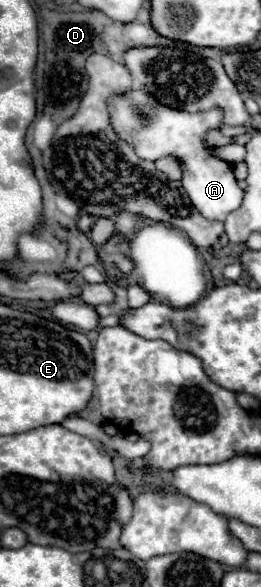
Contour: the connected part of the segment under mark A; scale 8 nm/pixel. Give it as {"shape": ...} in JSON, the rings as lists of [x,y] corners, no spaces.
{"shape":[[[132,89],[120,95],[108,97],[110,125],[114,133],[132,145],[136,155],[146,161],[158,161],[174,155],[182,167],[182,187],[188,193],[192,205],[210,221],[226,221],[228,213],[242,205],[244,191],[238,187],[234,169],[228,161],[212,155],[208,145],[208,133],[224,127],[224,111],[212,107],[200,113],[188,113],[178,107],[160,103],[146,89]]]}

